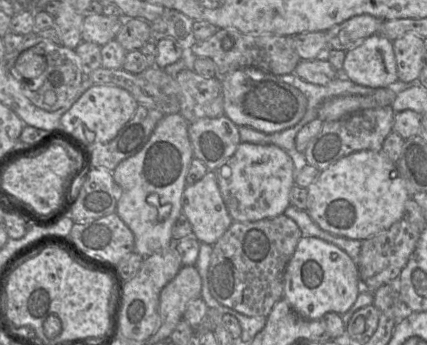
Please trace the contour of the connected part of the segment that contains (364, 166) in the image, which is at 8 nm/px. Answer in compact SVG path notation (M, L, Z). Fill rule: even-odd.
M362 150L345 156L321 171L307 188L306 211L323 230L363 241L388 230L403 219L405 202L411 198L396 163L382 151Z

